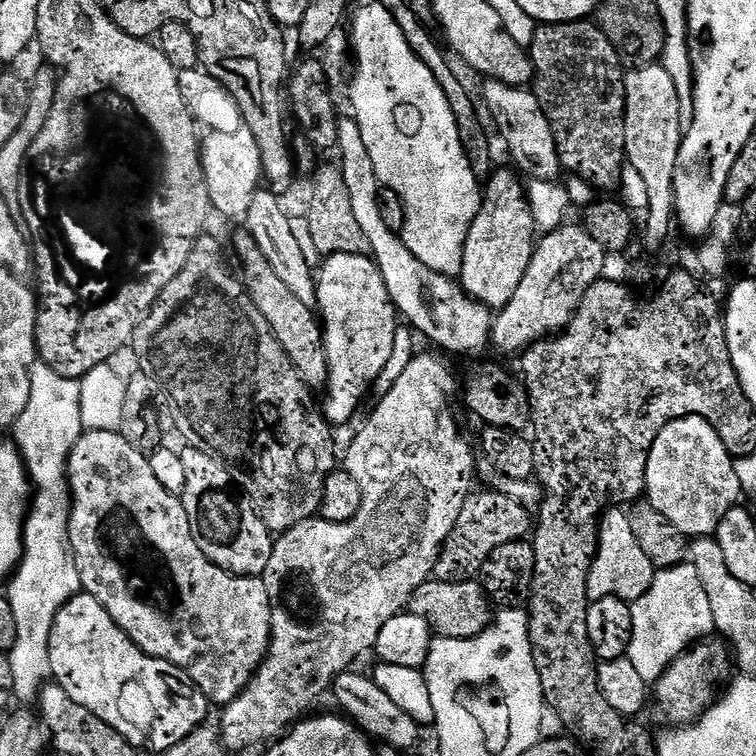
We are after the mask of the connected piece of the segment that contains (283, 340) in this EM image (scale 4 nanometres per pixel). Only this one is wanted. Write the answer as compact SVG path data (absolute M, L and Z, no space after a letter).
M240 228L240 231L233 236L232 244L244 266L242 278L248 296L258 307L259 313L266 318L271 332L286 350L291 364L298 370L299 376L306 382L308 388L313 392L323 391L328 385L329 363L326 362L323 327L319 323L317 313L291 294L283 281L279 281L278 274L271 269L261 248L246 228Z

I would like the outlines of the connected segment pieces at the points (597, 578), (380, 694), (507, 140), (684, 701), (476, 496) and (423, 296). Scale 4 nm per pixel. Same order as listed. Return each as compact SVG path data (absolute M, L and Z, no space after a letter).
M623 507L609 508L600 522L600 548L590 570L588 579L589 601L602 598L618 598L633 601L642 598L650 590L658 569L646 558L642 546L638 546L638 538L634 538L634 530L630 530L630 518Z
M356 670L343 672L333 680L330 696L336 699L337 706L341 708L337 709L373 741L388 744L403 754L408 754L419 742L422 725L395 705L390 694L386 694L386 690L382 690L382 686L378 686L371 675L359 676Z
M485 79L483 83L484 104L488 107L488 112L492 115L492 120L496 123L509 154L512 155L511 163L525 177L532 180L555 181L556 175L561 175L562 169L558 150L554 146L554 130L550 130L550 122L538 102L536 93L527 87L515 88L503 84L501 80Z
M712 638L707 642L693 644L687 652L682 653L664 671L662 678L656 681L654 685L654 704L656 700L661 714L668 719L667 723L669 725L695 724L716 703L718 699L718 692L715 692L716 684L722 683L721 685L723 685L733 675L733 672L732 654L723 639Z
M495 490L487 491L473 491L462 506L458 522L454 522L452 532L440 548L435 579L442 582L462 582L479 577L480 567L486 562L486 558L490 558L490 554L494 554L494 550L498 550L498 546L506 546L506 542L523 540L533 531L534 520L529 509L506 494Z
M354 118L341 119L338 138L338 166L342 170L342 178L346 178L346 190L350 190L350 206L354 206L358 226L362 226L364 243L370 249L370 255L386 282L386 290L397 313L420 336L422 334L426 339L433 340L438 347L445 348L440 349L445 353L476 352L484 347L487 349L493 313L485 304L473 300L453 277L438 274L430 270L430 266L418 262L418 258L414 258L414 254L410 254L410 250L404 245L403 239L392 232L386 222L382 222L376 197L382 185L374 174L374 162L370 162L366 142L362 142L362 130Z

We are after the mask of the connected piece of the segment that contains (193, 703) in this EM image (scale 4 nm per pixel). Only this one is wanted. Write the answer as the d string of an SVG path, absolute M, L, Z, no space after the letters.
M77 594L73 600L66 602L66 606L62 606L62 610L58 610L58 614L54 618L54 626L50 630L50 670L52 671L51 679L55 681L55 683L60 684L62 690L66 690L66 694L70 694L70 698L74 698L74 702L78 702L78 706L86 706L86 710L90 710L90 714L98 714L98 718L102 718L102 722L106 722L106 726L118 730L118 734L122 734L122 738L126 738L126 742L130 742L135 748L143 748L145 753L148 754L152 754L152 752L161 754L166 750L170 750L172 746L177 745L178 742L182 742L192 731L201 727L201 725L207 721L204 719L208 716L210 702L202 694L200 687L178 666L174 666L165 660L159 660L153 656L146 655L146 653L116 625L114 618L110 618L110 614L106 614L102 602L98 602L98 598L87 594Z

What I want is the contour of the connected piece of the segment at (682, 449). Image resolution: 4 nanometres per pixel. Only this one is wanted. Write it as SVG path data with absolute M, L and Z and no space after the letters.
M688 415L668 423L655 439L647 459L647 503L689 539L713 537L722 518L737 507L743 495L734 461L717 431L701 416Z

